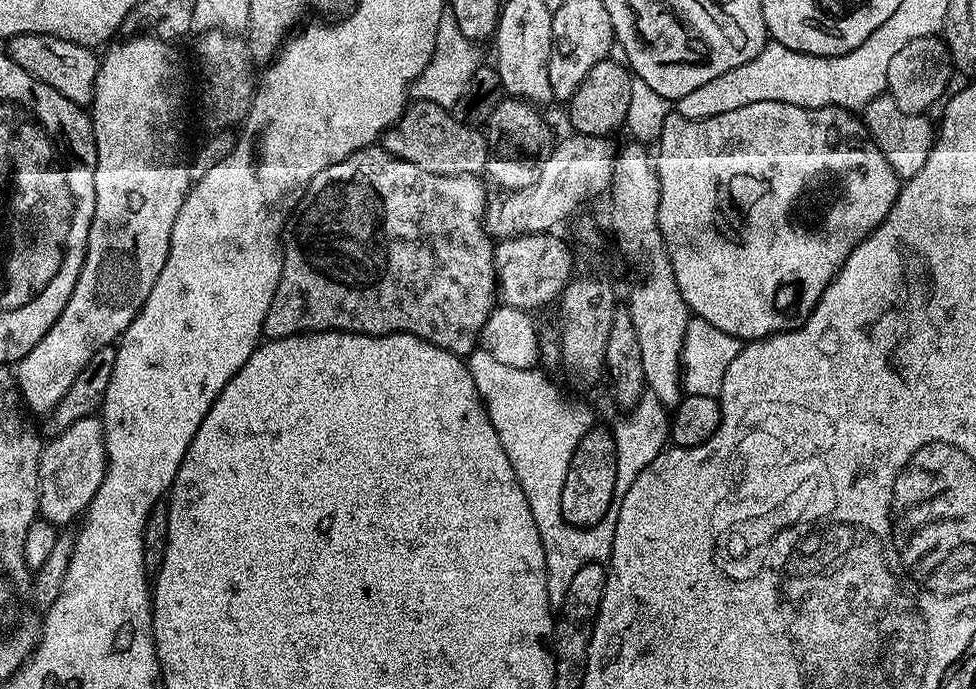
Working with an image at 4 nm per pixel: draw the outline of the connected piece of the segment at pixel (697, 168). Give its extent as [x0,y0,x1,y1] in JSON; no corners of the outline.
[654,104,902,342]

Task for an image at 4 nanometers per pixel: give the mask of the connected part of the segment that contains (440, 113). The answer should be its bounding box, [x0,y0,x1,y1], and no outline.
[382,100,490,176]

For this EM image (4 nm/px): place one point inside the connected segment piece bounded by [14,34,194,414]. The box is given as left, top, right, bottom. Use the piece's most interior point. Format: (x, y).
(141, 178)

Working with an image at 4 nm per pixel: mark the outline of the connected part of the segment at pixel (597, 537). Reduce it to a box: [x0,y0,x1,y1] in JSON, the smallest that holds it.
[466,347,615,606]

